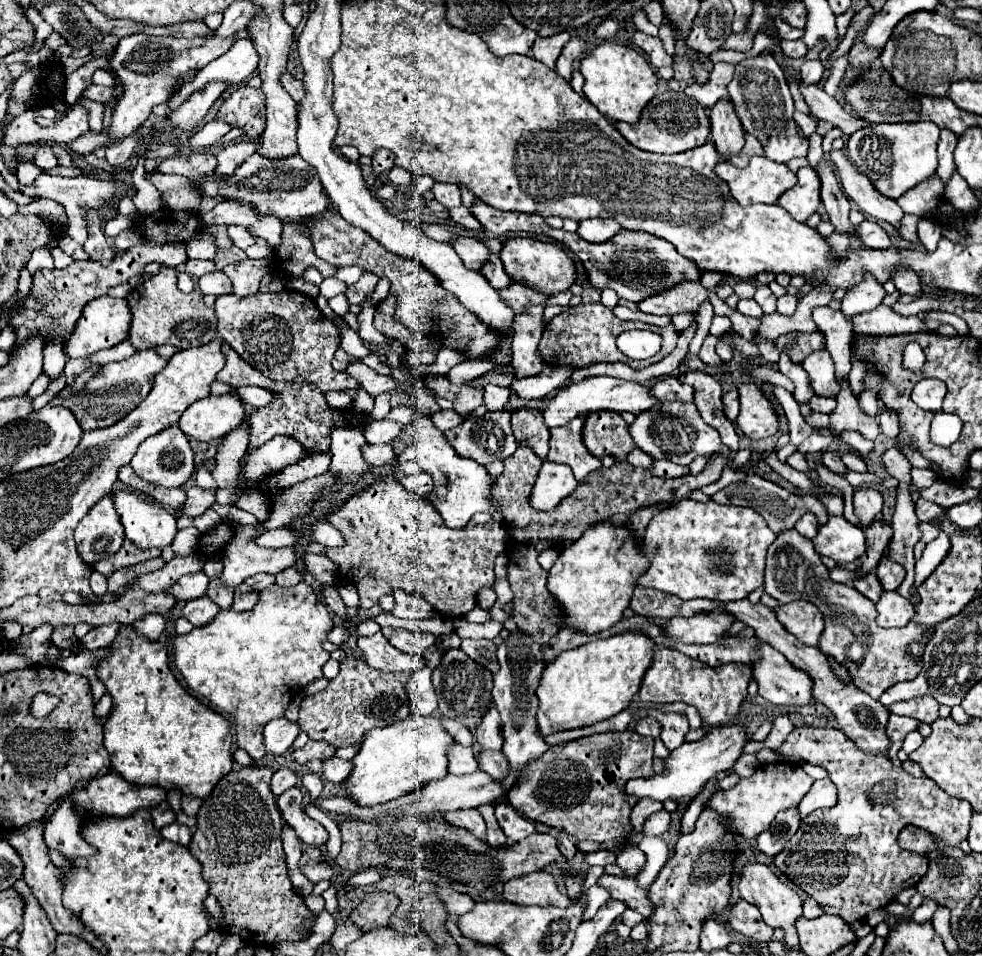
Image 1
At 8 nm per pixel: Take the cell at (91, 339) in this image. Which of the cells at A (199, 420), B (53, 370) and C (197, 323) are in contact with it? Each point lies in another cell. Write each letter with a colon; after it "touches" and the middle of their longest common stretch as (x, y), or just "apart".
A: apart
B: touches (64, 353)
C: touches (130, 317)

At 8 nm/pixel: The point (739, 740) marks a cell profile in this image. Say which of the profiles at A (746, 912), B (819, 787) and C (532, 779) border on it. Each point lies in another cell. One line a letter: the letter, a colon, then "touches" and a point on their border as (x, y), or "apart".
A: apart
B: apart
C: touches (632, 779)

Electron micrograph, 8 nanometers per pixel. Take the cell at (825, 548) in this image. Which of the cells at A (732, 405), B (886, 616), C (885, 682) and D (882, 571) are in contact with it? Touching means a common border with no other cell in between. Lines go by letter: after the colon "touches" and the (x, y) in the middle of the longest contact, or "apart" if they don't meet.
A: apart
B: apart
C: touches (815, 550)
D: apart

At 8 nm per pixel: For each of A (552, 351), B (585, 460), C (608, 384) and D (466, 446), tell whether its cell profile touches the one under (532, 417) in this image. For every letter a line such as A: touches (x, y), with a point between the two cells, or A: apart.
A: apart
B: touches (548, 443)
C: touches (544, 421)
D: touches (512, 431)

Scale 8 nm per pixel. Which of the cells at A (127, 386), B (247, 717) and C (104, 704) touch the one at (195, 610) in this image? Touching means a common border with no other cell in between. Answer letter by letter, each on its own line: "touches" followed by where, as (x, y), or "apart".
A: apart
B: touches (209, 622)
C: apart

